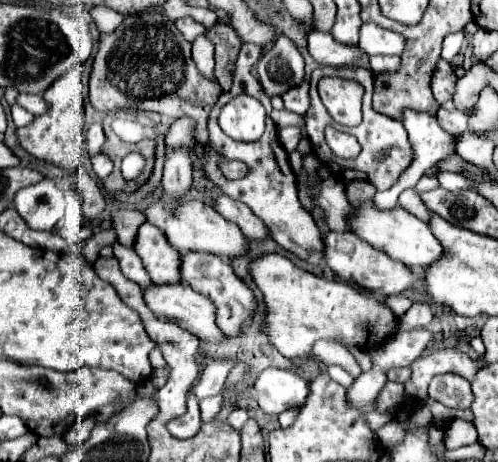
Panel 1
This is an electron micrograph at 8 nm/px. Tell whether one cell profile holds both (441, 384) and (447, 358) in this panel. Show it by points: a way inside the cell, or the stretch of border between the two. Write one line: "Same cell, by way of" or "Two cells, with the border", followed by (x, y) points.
Two cells, with the border (428, 396), (428, 385), (430, 384), (432, 377), (435, 377), (436, 375), (452, 373), (452, 375), (460, 376), (464, 379), (467, 379), (471, 384)

